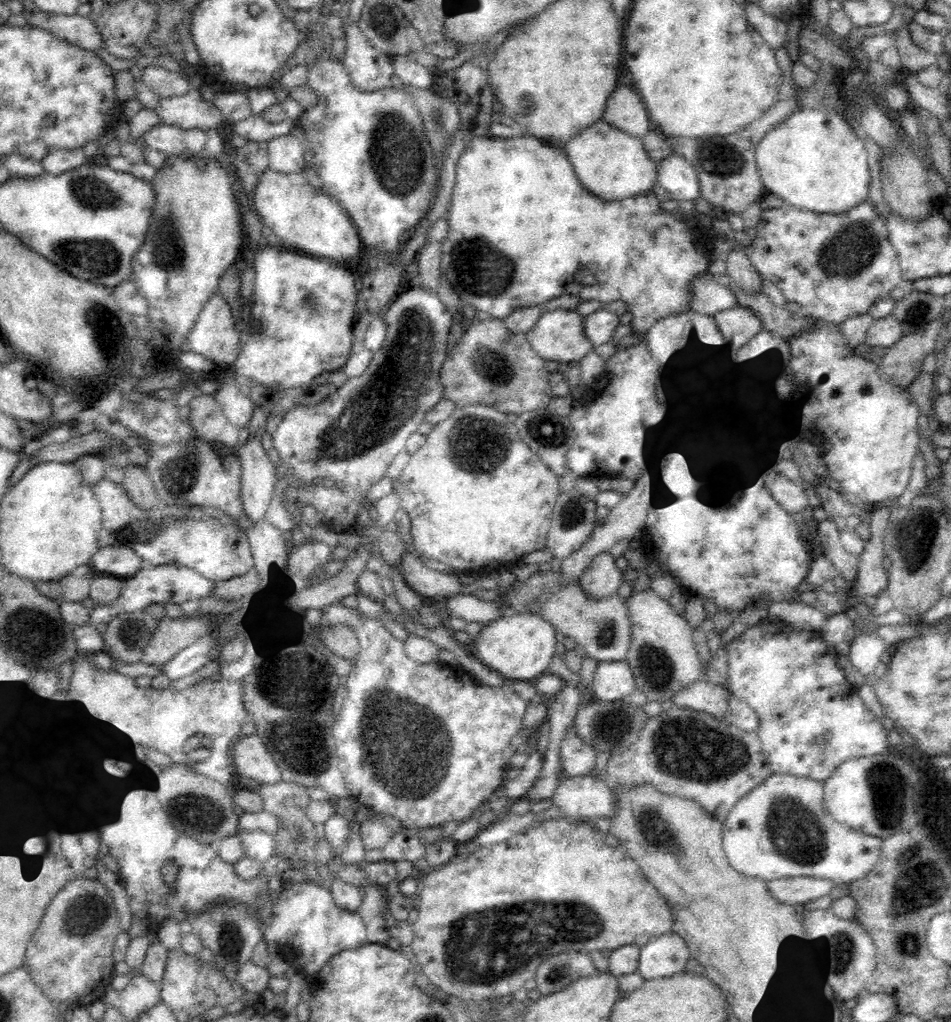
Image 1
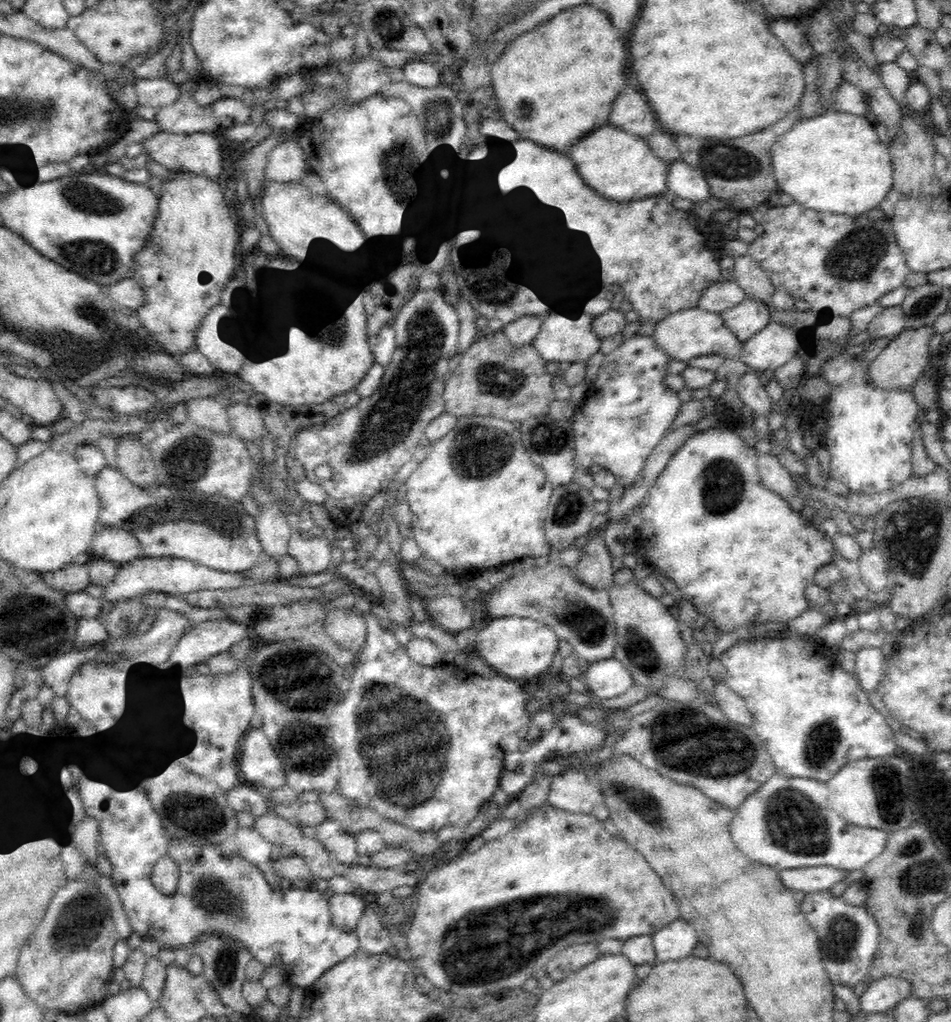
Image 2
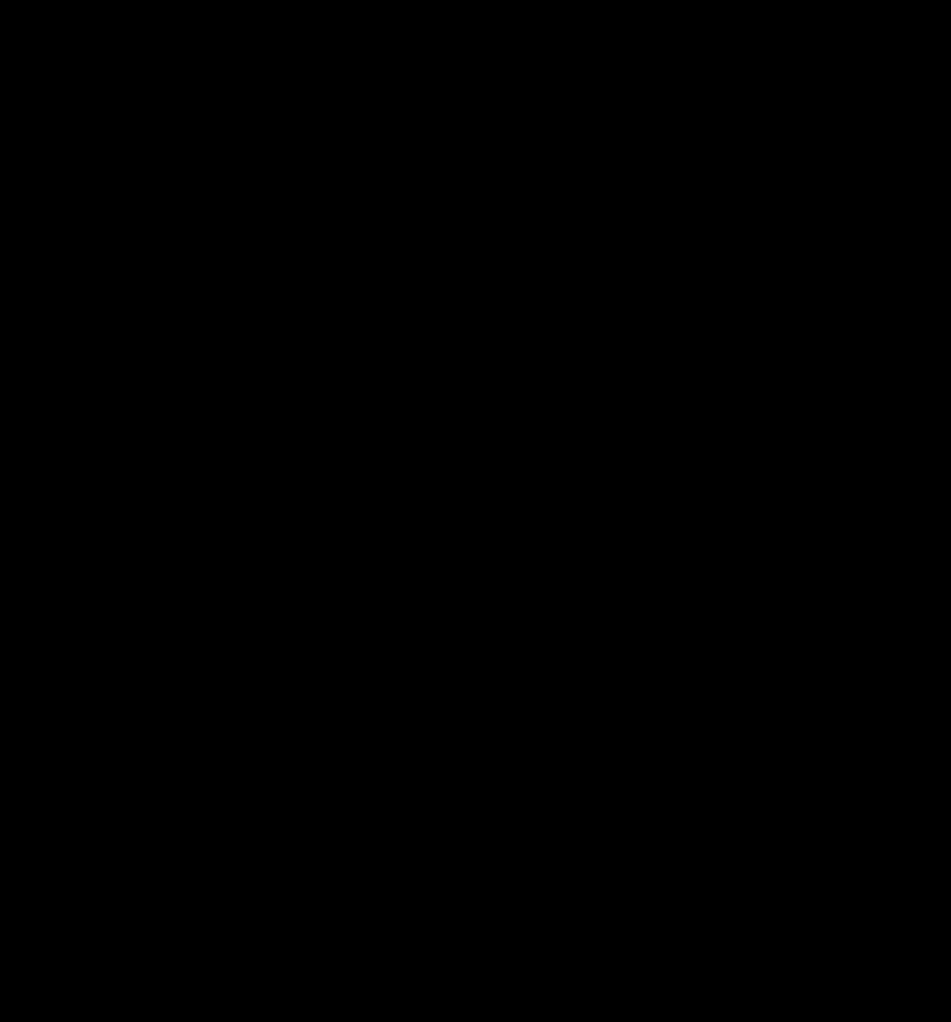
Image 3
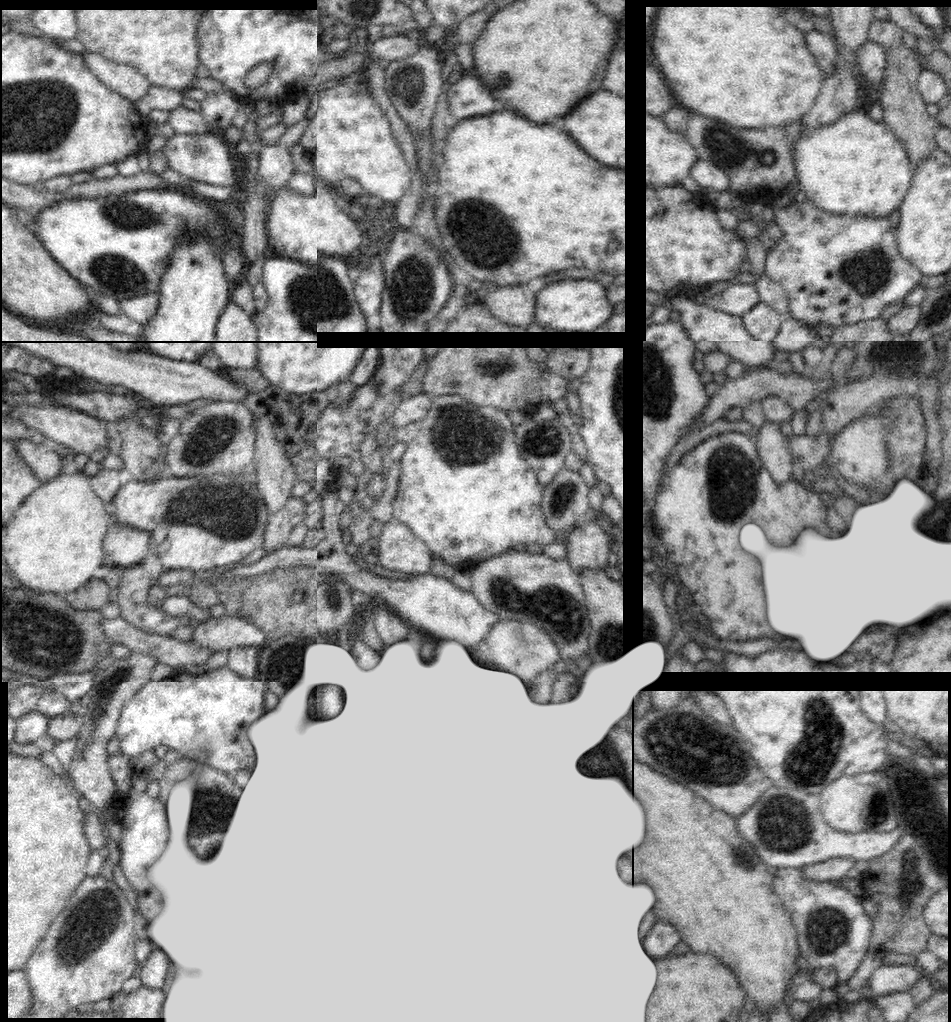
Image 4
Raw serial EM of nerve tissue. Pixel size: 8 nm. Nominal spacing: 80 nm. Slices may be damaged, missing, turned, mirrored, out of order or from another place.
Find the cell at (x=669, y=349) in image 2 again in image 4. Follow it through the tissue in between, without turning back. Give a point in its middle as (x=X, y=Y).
(x=725, y=337)

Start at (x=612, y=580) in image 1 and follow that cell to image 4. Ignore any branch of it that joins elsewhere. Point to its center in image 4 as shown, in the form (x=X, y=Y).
(x=588, y=548)

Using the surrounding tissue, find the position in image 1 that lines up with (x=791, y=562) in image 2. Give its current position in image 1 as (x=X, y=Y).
(x=792, y=559)

